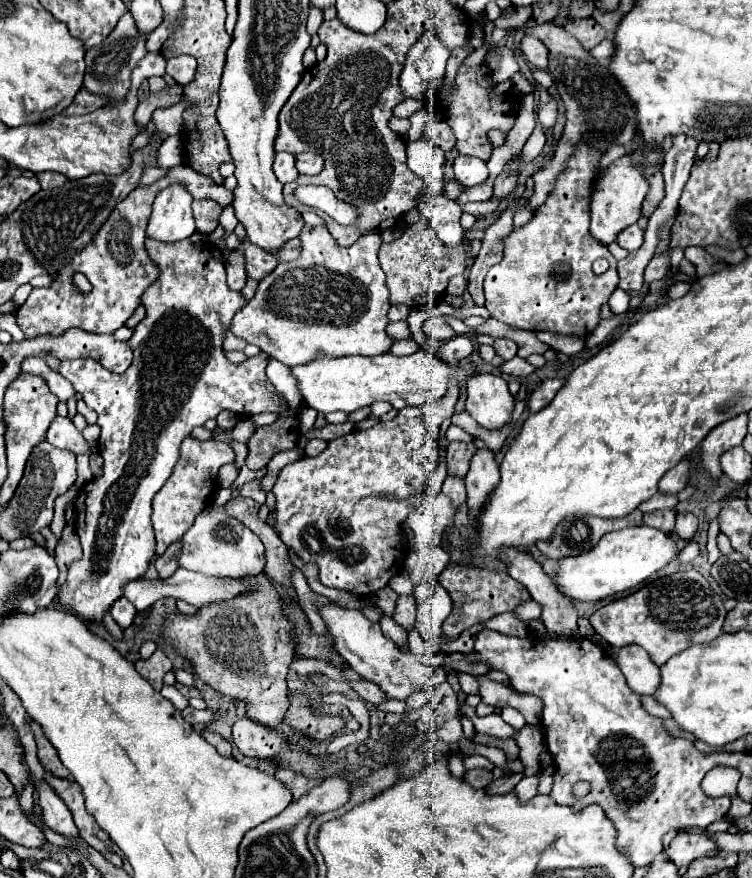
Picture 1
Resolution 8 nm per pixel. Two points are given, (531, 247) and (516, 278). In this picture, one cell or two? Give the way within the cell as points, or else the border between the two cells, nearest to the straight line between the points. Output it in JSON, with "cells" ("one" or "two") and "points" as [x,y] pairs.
{"cells":"one","points":[[524,263]]}

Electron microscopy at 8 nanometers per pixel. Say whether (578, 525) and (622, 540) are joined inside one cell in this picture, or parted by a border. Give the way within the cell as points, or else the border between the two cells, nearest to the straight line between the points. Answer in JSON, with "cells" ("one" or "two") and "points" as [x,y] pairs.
{"cells":"two","points":[[557,561],[564,556],[577,556],[591,550],[591,547],[596,546],[602,536],[610,532],[642,525]]}

